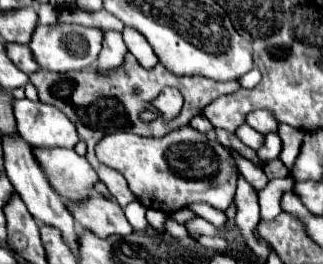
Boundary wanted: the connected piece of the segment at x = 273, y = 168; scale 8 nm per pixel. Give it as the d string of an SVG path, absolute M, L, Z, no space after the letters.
M276 158L274 162L266 162L262 170L264 170L264 174L266 174L270 180L272 180L272 178L284 178L282 174L288 174L288 168L282 166L282 162L280 162L278 158Z

